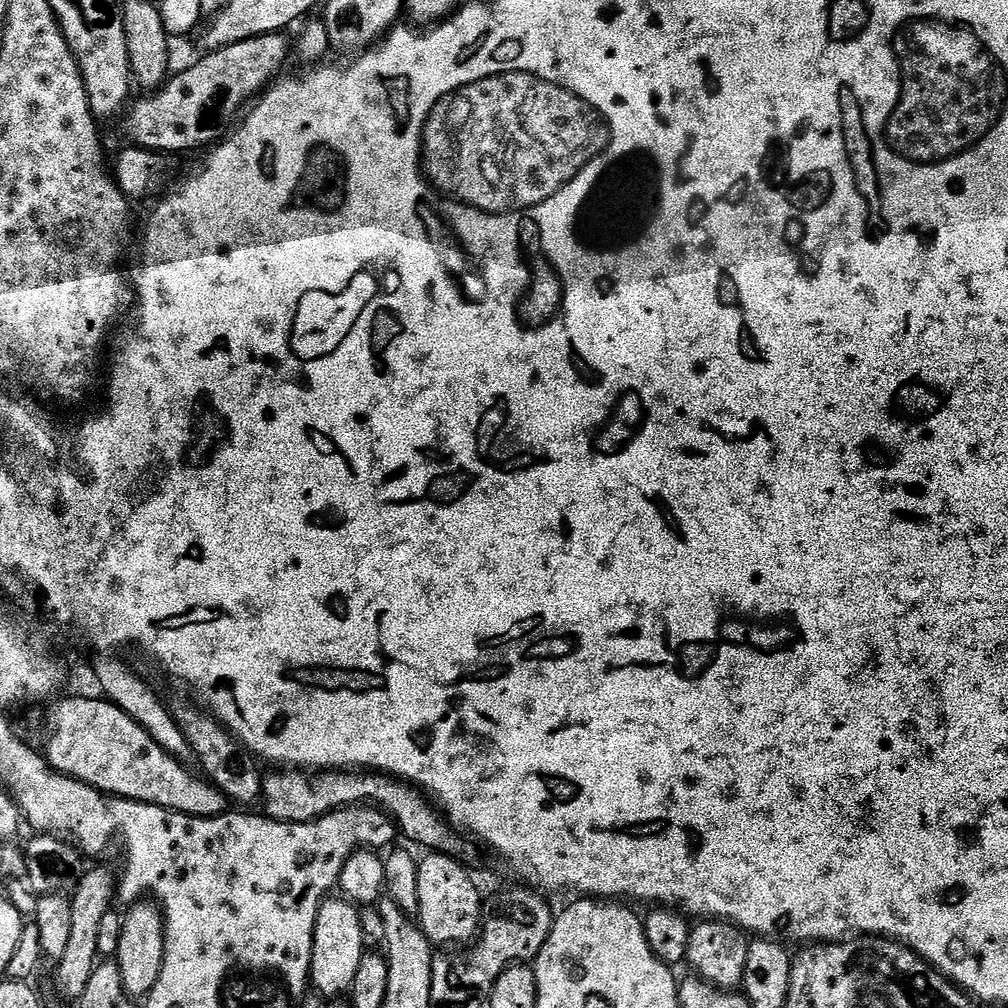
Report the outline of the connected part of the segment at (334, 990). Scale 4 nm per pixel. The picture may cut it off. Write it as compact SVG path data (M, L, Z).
M329 899L320 910L316 923L316 938L312 951L312 975L310 984L317 988L321 997L340 996L351 993L360 963L364 960L364 928L360 925L360 916L347 899Z

